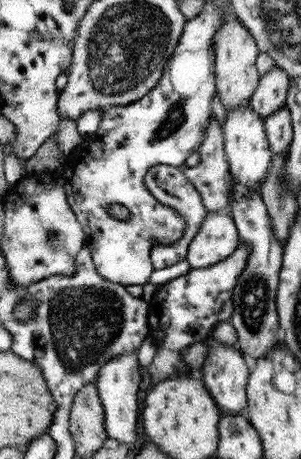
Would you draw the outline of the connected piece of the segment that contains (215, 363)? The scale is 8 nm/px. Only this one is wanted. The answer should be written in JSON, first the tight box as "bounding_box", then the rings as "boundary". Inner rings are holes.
{"bounding_box":[201,335,249,417],"boundary":[[[213,335],[207,339],[206,344],[209,346],[209,351],[201,371],[205,387],[225,417],[243,416],[245,407],[248,407],[248,399],[245,399],[245,385],[248,385],[249,369],[245,367],[241,350],[231,345],[221,345],[221,342],[218,342]]]}

